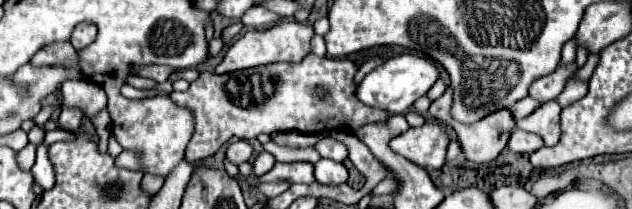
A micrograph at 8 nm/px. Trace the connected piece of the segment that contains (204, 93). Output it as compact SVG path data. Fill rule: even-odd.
M312 53L308 57L304 57L302 63L294 63L294 65L292 63L272 63L272 65L262 65L262 67L224 73L224 75L202 71L200 77L190 83L187 91L184 93L174 91L170 95L180 105L190 107L196 115L194 135L186 147L186 159L194 163L194 161L202 161L206 157L212 157L234 135L238 139L254 139L262 133L270 135L272 131L294 131L294 129L300 133L314 133L314 131L324 133L326 129L328 131L342 129L342 127L356 129L356 127L366 125L366 123L388 119L388 113L384 113L380 109L372 109L372 107L358 101L356 87L354 87L354 73L356 73L356 65L350 59L328 59L328 57L316 57ZM316 87L328 89L328 97L318 99L314 93Z

